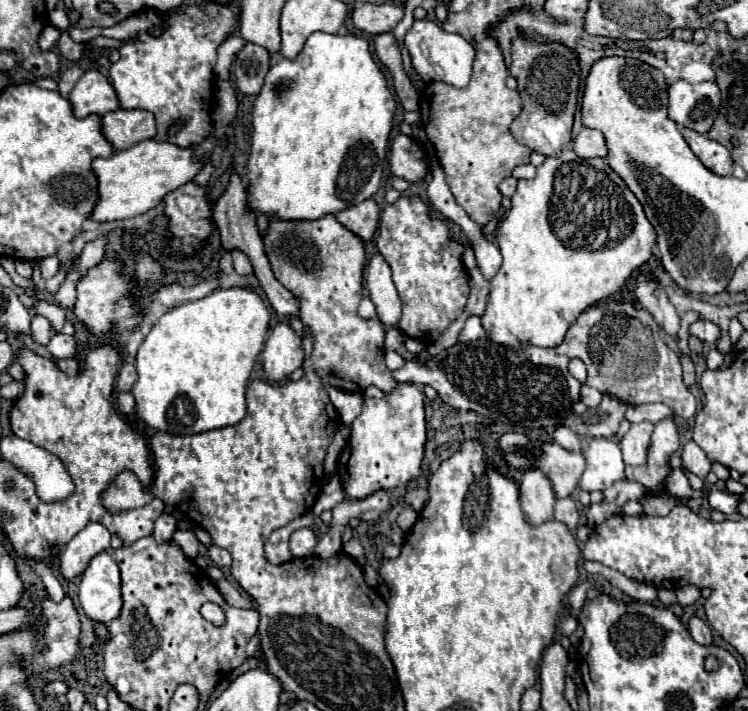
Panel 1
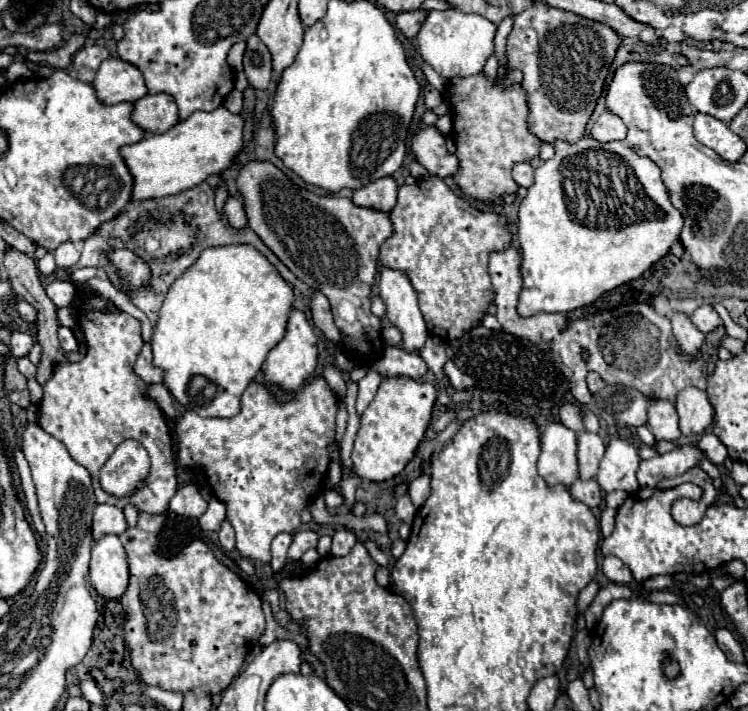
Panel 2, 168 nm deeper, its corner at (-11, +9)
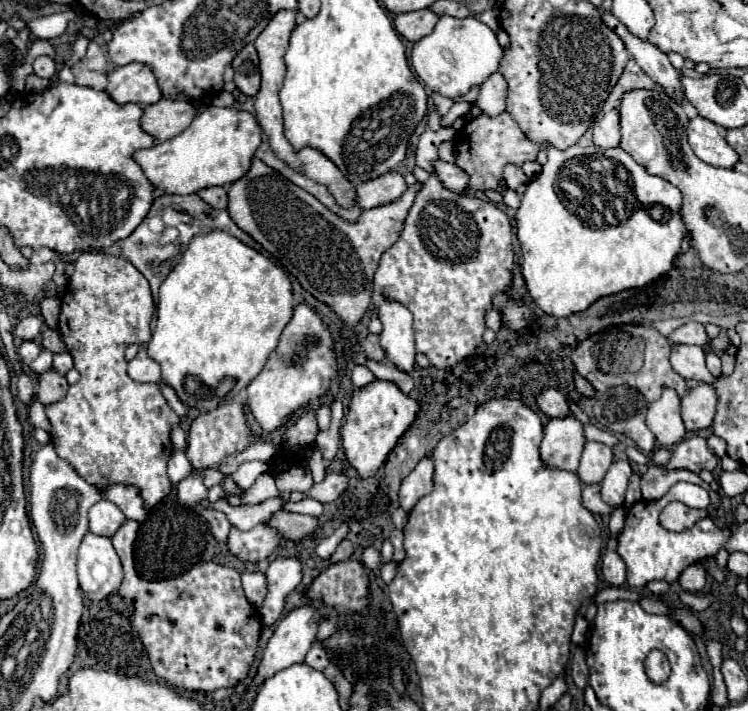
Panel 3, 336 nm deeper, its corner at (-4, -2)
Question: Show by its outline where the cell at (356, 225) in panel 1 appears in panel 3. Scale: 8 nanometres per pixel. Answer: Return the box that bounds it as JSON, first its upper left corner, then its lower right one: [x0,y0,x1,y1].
[355,173,407,209]

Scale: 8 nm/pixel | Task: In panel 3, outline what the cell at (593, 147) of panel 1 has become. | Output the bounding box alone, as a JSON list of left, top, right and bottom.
[593,109,619,149]

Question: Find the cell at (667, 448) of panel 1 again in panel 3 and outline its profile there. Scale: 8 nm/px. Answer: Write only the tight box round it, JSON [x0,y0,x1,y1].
[681,383,717,433]

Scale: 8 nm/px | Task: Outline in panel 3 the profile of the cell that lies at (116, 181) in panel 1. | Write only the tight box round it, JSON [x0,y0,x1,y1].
[133,107,261,195]

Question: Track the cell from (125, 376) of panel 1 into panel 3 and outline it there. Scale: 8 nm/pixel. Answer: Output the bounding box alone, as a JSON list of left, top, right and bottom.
[127,347,161,383]

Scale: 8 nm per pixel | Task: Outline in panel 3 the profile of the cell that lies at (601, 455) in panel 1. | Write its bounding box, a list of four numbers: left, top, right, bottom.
[601,459,631,507]

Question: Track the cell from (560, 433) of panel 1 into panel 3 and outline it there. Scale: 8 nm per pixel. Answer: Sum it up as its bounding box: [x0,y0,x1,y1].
[537,389,569,419]

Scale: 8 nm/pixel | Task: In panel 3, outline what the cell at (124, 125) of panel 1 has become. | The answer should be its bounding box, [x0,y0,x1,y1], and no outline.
[141,99,197,141]

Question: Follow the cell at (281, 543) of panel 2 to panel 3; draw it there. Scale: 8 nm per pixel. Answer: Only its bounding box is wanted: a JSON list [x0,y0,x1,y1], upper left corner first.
[241,571,267,607]

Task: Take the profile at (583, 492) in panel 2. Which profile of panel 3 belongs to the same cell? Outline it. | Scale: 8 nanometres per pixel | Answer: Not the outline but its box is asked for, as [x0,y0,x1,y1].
[581,485,615,515]

